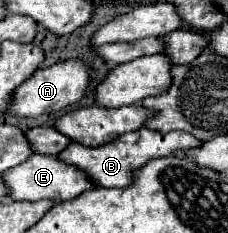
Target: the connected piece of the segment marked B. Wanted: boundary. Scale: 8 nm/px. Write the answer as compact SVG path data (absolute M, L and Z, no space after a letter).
M141 128L141 130L129 132L129 134L121 136L121 138L117 138L117 142L109 142L109 144L97 146L97 148L87 148L87 146L71 142L57 158L63 160L65 164L77 166L83 174L89 174L89 180L95 186L101 186L101 188L125 188L125 186L131 184L133 170L143 166L147 160L169 156L169 154L179 154L185 148L193 148L193 146L199 146L199 144L201 142L195 136L187 134L187 132L159 134L159 132Z

